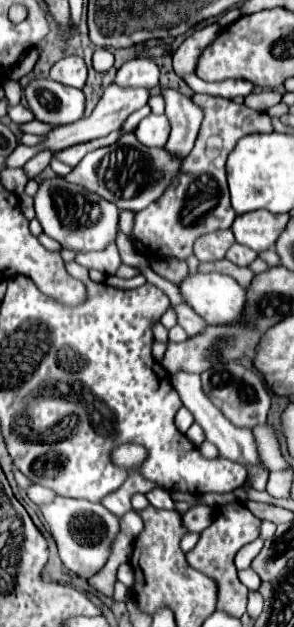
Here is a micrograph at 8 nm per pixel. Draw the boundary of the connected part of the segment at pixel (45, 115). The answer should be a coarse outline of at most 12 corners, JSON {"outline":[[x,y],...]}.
{"outline":[[50,79],[28,83],[34,117],[52,127],[84,117],[82,89]]}

